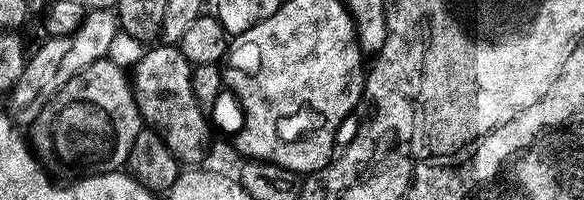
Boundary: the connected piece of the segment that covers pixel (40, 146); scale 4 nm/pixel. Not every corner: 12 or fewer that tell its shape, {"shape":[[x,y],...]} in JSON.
{"shape":[[108,57],[71,76],[31,125],[46,171],[115,174],[143,129]]}

